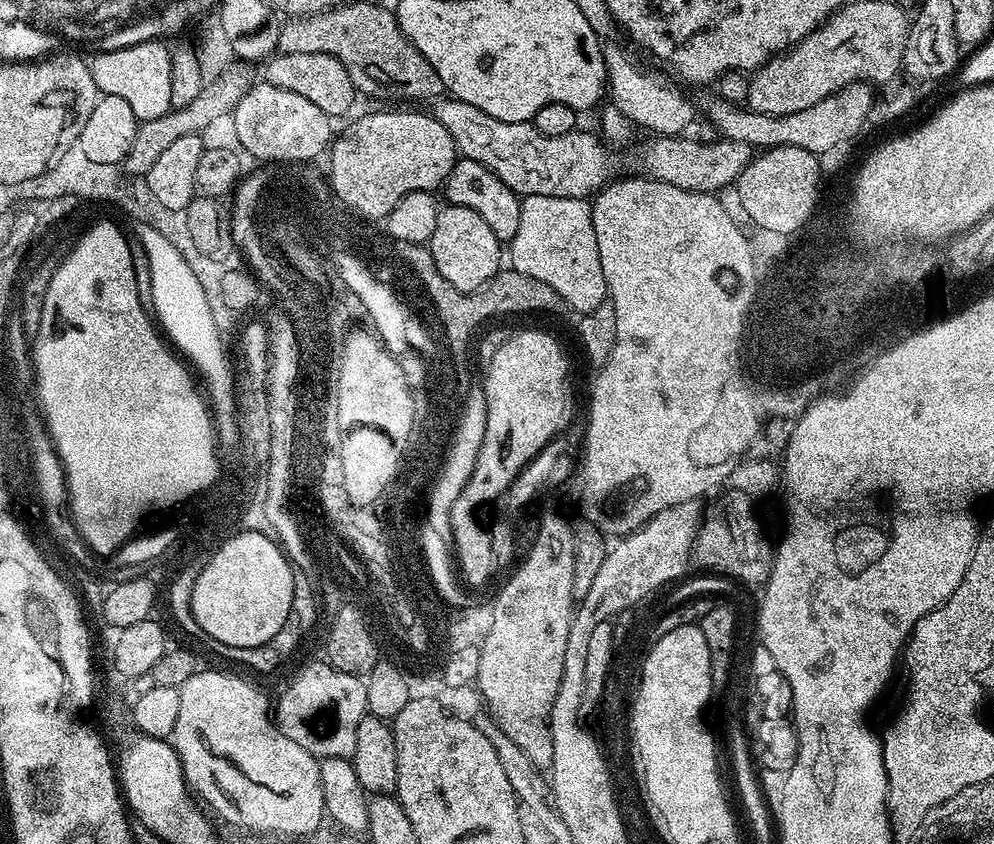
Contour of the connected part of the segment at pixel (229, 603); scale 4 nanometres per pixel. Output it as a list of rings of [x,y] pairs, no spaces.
[[[237,531],[235,534],[229,536],[227,540],[220,541],[209,556],[212,557],[205,562],[204,569],[201,567],[199,571],[197,571],[196,581],[192,587],[192,614],[208,640],[217,640],[218,643],[225,644],[226,647],[232,648],[232,650],[239,650],[241,648],[260,647],[267,643],[268,640],[274,638],[279,632],[285,631],[286,625],[284,625],[284,623],[286,623],[287,620],[290,620],[290,617],[293,615],[294,574],[291,573],[291,568],[287,564],[284,549],[271,535],[265,534],[263,531]]]

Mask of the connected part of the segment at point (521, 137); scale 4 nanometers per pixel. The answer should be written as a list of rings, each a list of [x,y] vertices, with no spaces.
[[[455,98],[437,99],[434,107],[436,107],[434,109],[436,120],[442,122],[442,126],[446,126],[446,130],[456,139],[457,153],[463,159],[473,160],[486,166],[486,170],[493,172],[509,190],[521,197],[579,196],[584,198],[609,183],[608,171],[611,170],[612,164],[608,161],[607,150],[600,145],[599,135],[591,136],[588,132],[577,130],[561,136],[547,136],[536,129],[535,123],[502,122],[498,118],[490,118],[486,110],[478,106],[470,106],[470,102],[462,102]]]

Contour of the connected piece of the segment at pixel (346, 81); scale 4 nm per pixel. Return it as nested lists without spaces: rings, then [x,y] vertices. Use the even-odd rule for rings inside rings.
[[[277,51],[263,61],[263,83],[278,86],[278,90],[291,90],[301,98],[307,98],[326,115],[339,118],[352,108],[356,100],[356,88],[352,85],[353,73],[338,58],[330,54],[290,54]],[[265,63],[265,64],[264,64]]]

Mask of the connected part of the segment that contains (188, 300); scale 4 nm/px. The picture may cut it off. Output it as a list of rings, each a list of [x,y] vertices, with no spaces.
[[[140,221],[133,227],[135,227],[134,234],[138,237],[138,245],[144,250],[149,262],[152,296],[150,304],[159,327],[166,336],[168,331],[167,339],[177,349],[180,347],[192,359],[191,363],[196,368],[201,365],[208,368],[208,376],[212,376],[211,382],[216,384],[216,396],[228,396],[229,372],[224,372],[226,348],[220,341],[222,328],[214,322],[214,314],[211,313],[212,304],[206,296],[203,279],[194,274],[193,268],[182,254],[158,230],[151,229],[148,223]]]

